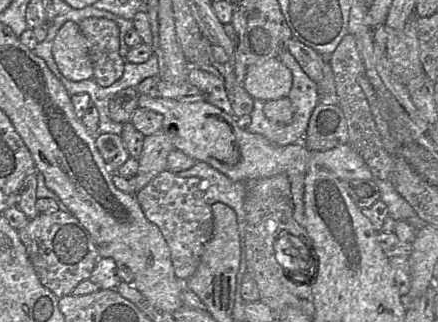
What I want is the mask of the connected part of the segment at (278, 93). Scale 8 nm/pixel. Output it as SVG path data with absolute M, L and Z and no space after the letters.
M272 58L249 66L242 87L254 100L266 102L288 97L292 80L292 72Z

